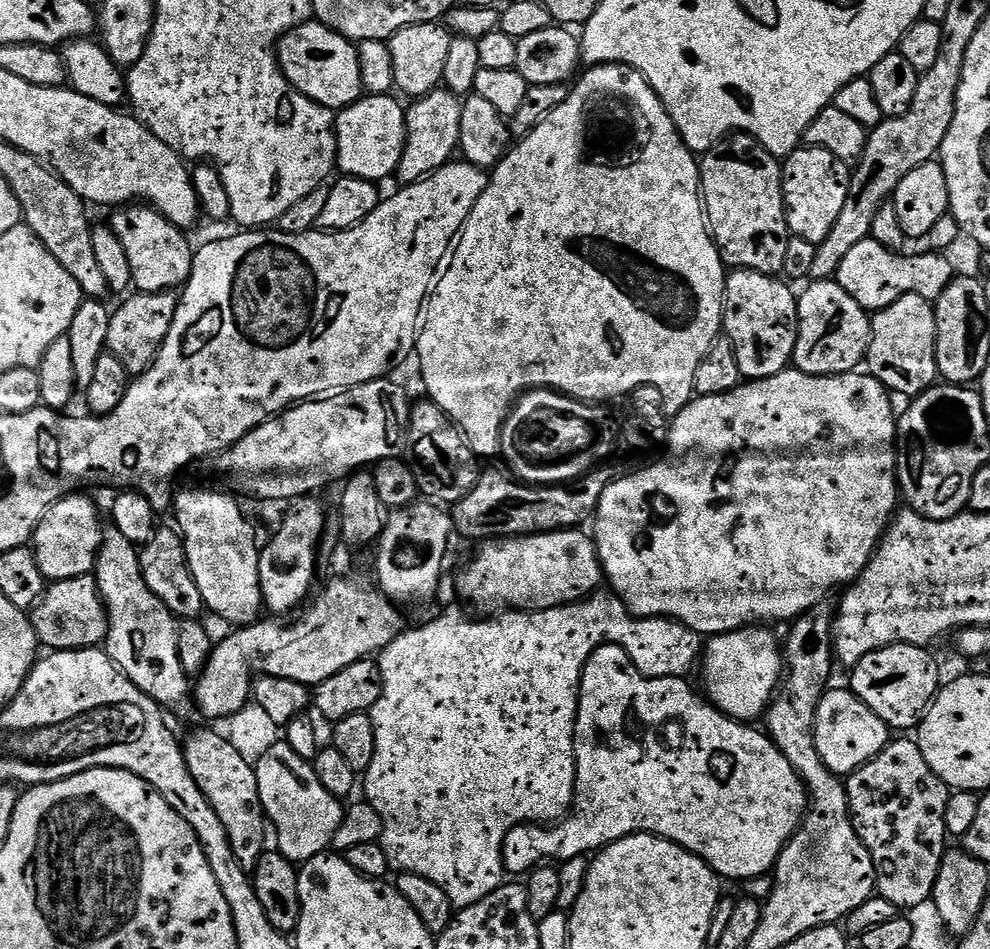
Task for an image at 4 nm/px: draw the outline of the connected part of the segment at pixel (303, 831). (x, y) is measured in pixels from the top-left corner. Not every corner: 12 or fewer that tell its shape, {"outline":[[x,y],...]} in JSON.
{"outline":[[286,742],[254,765],[281,856],[329,851],[345,805]]}

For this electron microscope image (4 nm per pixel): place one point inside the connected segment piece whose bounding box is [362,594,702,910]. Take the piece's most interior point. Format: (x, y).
(475, 729)

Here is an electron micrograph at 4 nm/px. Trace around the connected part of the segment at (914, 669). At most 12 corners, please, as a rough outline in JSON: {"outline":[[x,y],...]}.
{"outline":[[919,644],[851,669],[851,692],[889,729],[915,729],[942,687]]}

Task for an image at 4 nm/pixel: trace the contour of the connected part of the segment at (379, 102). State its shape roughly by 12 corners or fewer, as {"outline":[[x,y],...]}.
{"outline":[[364,94],[334,116],[335,167],[395,177],[405,105]]}

